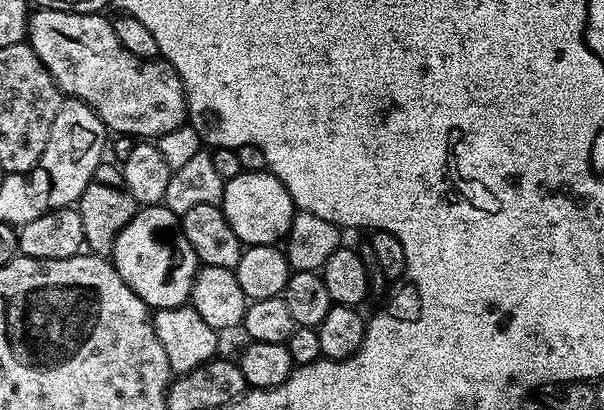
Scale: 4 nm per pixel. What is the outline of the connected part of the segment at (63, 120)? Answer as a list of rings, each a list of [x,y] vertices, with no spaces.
[[[71,97],[61,102],[58,117],[54,117],[54,125],[50,125],[50,141],[46,141],[46,149],[42,149],[38,164],[39,170],[48,174],[49,208],[79,204],[86,185],[90,185],[94,173],[105,158],[108,138],[110,139],[110,132],[93,107]]]

